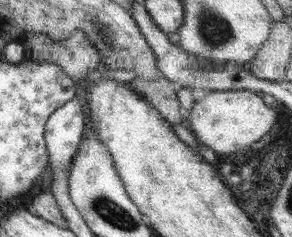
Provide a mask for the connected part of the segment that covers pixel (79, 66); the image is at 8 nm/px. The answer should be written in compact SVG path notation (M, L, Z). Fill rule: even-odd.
M79 30L62 42L50 40L45 34L31 34L21 44L30 58L58 64L74 81L85 79L100 66L99 51Z

